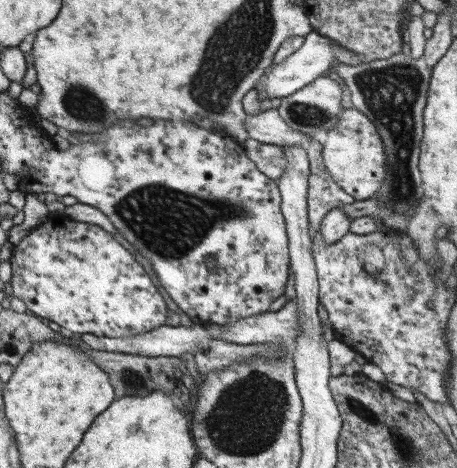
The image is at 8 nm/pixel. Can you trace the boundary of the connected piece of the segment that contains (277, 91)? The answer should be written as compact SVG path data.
M313 31L304 37L303 45L292 55L286 57L280 64L270 67L270 71L266 71L266 75L258 84L266 88L267 99L284 99L290 97L290 94L305 89L318 78L324 77L324 73L330 71L336 62L338 61L335 59L330 38Z

